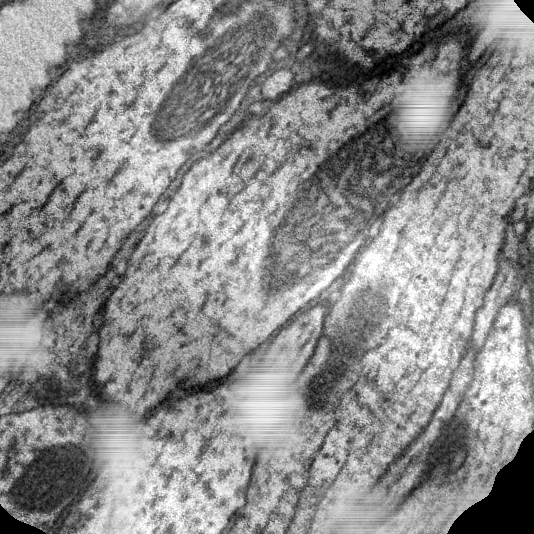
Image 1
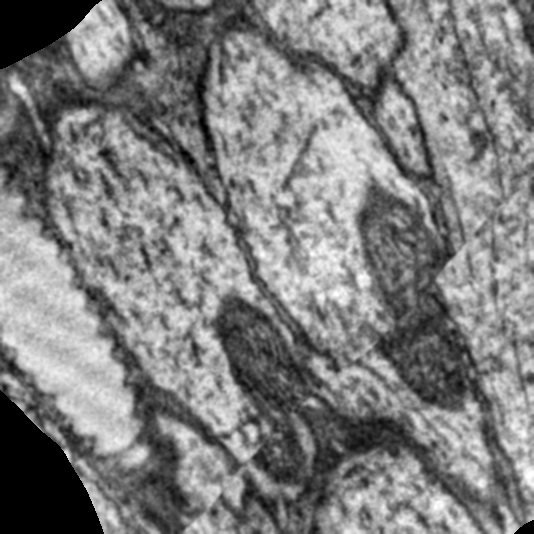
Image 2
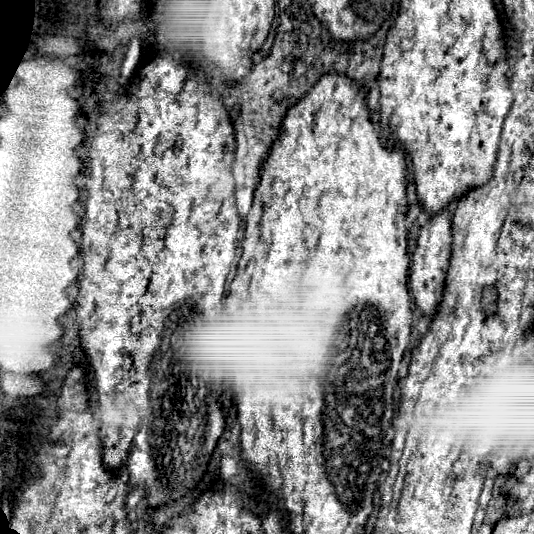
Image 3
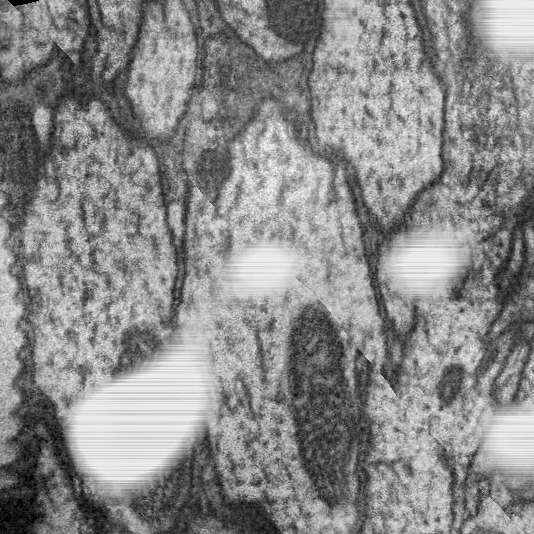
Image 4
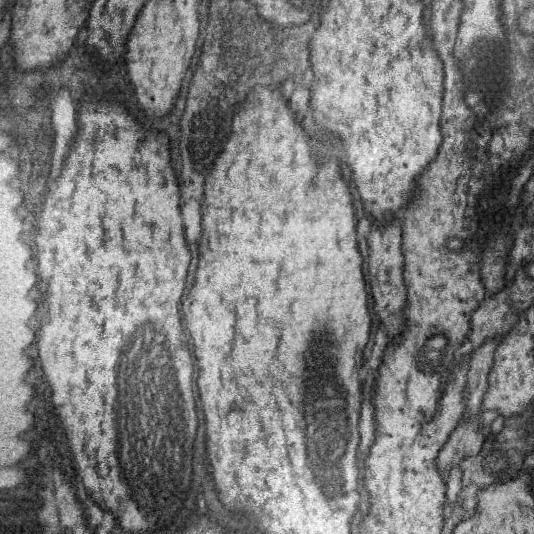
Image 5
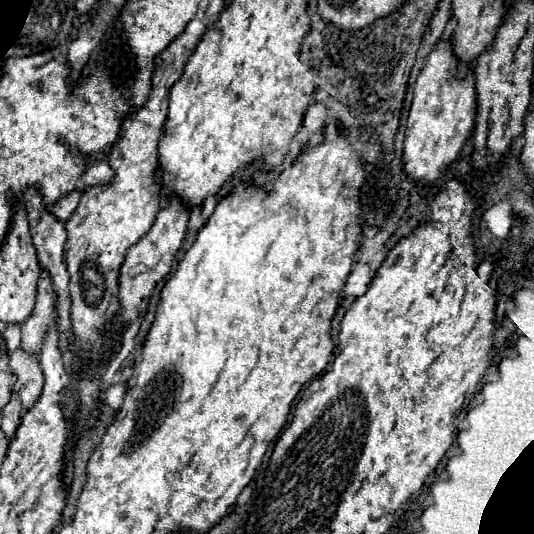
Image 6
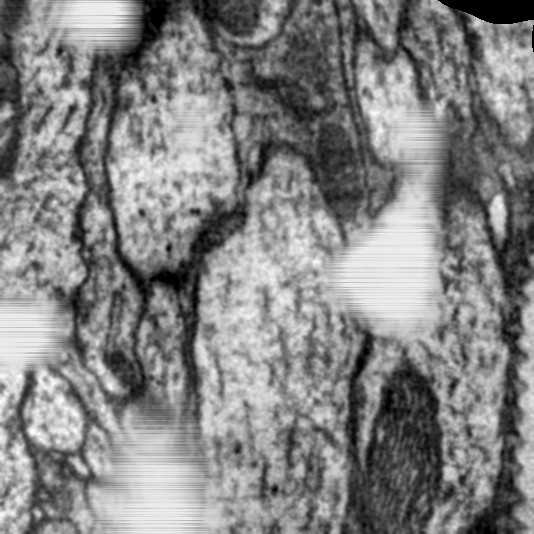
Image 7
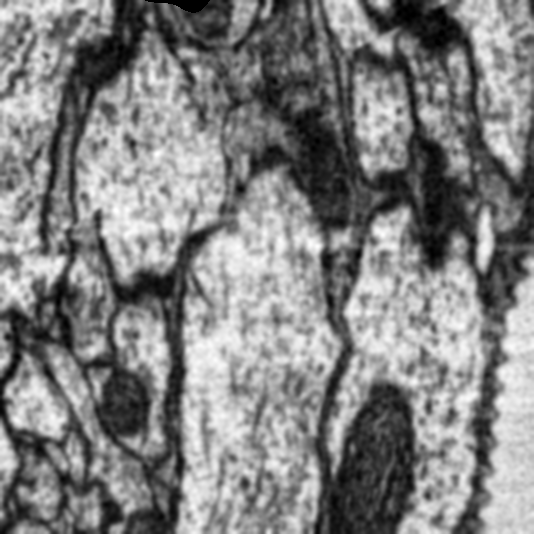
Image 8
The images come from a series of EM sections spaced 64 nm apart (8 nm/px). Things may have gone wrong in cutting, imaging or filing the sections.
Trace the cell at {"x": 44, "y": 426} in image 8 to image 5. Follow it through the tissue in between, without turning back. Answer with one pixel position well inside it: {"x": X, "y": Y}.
{"x": 513, "y": 382}

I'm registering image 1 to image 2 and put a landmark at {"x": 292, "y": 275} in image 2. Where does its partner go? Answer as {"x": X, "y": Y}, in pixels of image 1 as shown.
{"x": 227, "y": 168}

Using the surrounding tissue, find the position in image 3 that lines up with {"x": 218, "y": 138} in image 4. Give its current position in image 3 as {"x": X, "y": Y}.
{"x": 278, "y": 109}

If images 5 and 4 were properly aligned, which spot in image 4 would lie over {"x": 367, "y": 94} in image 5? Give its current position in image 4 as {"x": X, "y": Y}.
{"x": 368, "y": 125}

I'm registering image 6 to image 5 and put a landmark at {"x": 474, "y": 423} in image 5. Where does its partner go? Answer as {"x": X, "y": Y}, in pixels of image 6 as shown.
{"x": 23, "y": 334}

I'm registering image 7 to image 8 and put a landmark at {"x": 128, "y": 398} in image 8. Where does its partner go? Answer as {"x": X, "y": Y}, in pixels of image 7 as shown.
{"x": 151, "y": 412}

